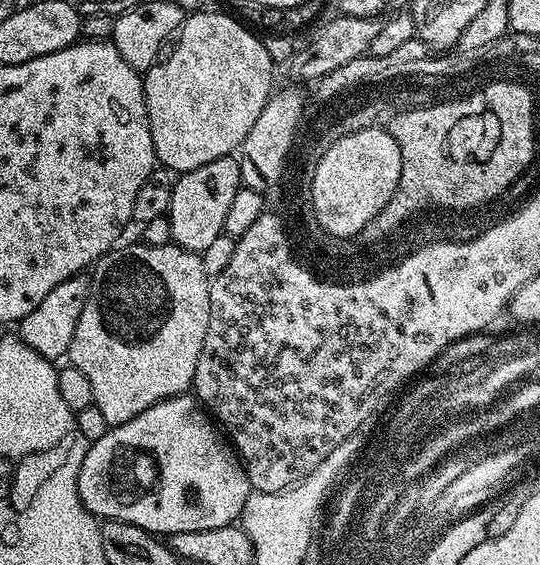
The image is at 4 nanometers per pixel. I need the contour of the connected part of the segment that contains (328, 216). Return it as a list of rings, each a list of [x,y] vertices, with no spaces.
[[[369,124],[365,128],[340,135],[340,145],[337,149],[332,149],[329,157],[324,157],[324,165],[311,170],[316,177],[318,220],[336,233],[355,231],[360,223],[370,220],[374,207],[379,207],[382,199],[386,199],[388,193],[393,193],[396,176],[402,175],[402,151],[398,151],[398,143],[392,138],[391,133],[380,125]]]

